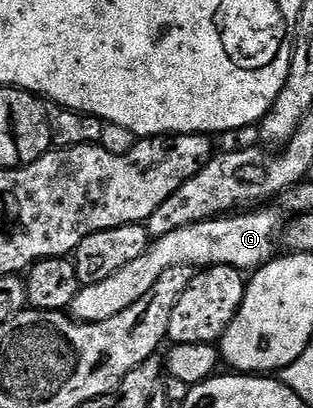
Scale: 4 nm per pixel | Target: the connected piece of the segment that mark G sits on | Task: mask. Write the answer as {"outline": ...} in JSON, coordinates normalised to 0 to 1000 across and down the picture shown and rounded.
{"outline":[[[840,507],[824,512],[834,515],[821,522],[770,517],[754,527],[703,527],[674,534],[671,542],[633,542],[604,556],[578,556],[578,566],[546,566],[540,576],[486,588],[463,625],[425,635],[425,645],[412,645],[409,652],[387,654],[367,674],[345,679],[332,691],[262,701],[224,752],[230,775],[243,784],[272,789],[332,789],[335,782],[355,782],[361,775],[380,772],[387,762],[406,760],[425,743],[438,743],[438,733],[463,733],[463,723],[476,723],[476,713],[489,713],[489,694],[502,694],[502,684],[514,684],[514,674],[527,674],[527,664],[543,664],[550,654],[610,654],[626,664],[645,664],[671,659],[677,650],[716,650],[748,659],[812,664],[850,650],[882,627],[879,600],[885,610],[898,542],[891,551],[891,532],[872,515],[840,515]]]}

